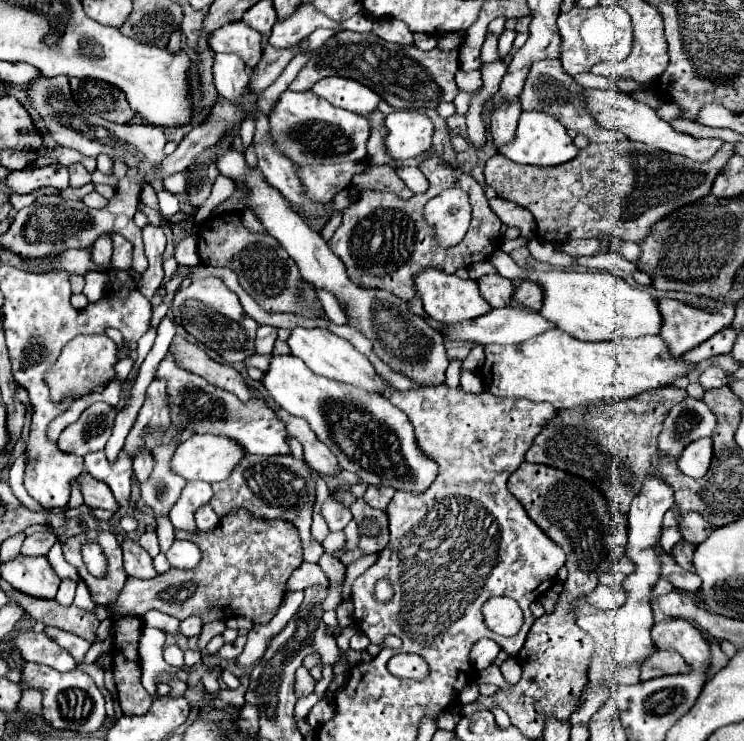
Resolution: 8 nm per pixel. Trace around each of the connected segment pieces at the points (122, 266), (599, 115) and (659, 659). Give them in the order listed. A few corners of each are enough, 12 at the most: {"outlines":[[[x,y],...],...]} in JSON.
{"outlines":[[[113,238],[113,268],[129,270],[133,246]],[[585,90],[601,126],[663,152],[707,162],[723,144],[675,132],[619,90]],[[659,650],[641,666],[641,680],[687,672],[683,656]]]}

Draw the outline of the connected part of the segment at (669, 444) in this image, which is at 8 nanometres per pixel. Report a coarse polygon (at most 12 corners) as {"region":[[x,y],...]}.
{"region":[[685,398],[667,414],[661,454],[711,436],[717,418],[703,400]]}

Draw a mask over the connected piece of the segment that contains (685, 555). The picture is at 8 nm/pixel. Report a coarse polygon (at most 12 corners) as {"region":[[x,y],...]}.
{"region":[[679,542],[675,546],[677,564],[695,572],[695,544]]}

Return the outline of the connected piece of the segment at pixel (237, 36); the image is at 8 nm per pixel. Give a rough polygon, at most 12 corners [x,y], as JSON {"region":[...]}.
{"region":[[245,22],[213,32],[215,52],[241,56],[253,70],[261,60],[261,34]]}

